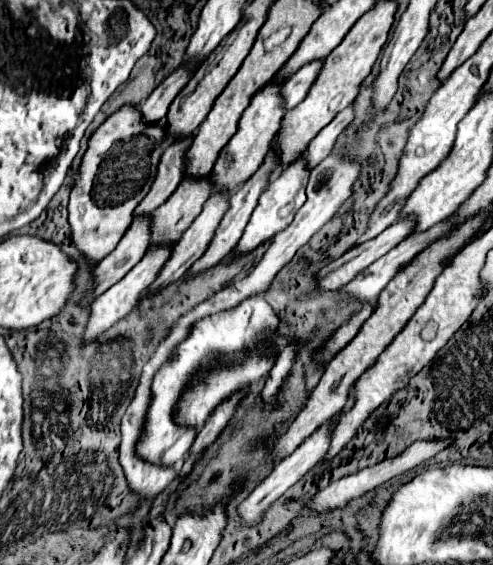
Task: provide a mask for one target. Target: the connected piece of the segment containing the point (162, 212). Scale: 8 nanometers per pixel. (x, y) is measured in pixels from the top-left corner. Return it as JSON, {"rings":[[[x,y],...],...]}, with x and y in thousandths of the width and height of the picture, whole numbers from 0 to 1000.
{"rings":[[[422,315],[369,319],[357,340],[312,375],[304,400],[304,435],[349,435],[361,428],[398,379],[406,379],[426,343],[430,329]]]}

